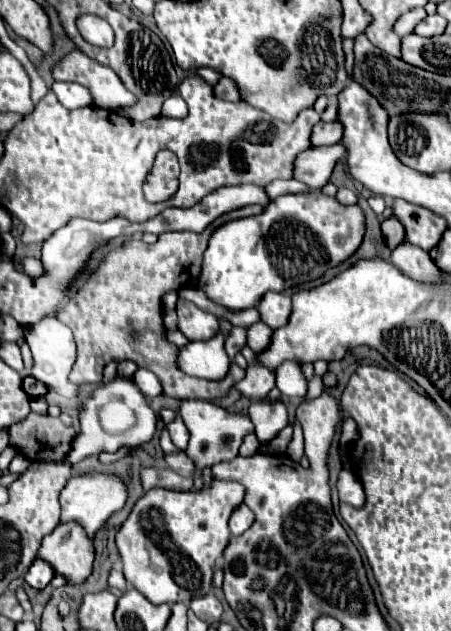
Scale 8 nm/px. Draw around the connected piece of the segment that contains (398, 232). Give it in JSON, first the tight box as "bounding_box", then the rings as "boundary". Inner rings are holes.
{"bounding_box":[381,217,405,249],"boundary":[[[391,217],[391,219],[385,219],[381,223],[381,231],[383,231],[383,237],[385,237],[385,243],[389,249],[395,249],[403,239],[405,239],[405,229],[401,229],[401,223]]]}

